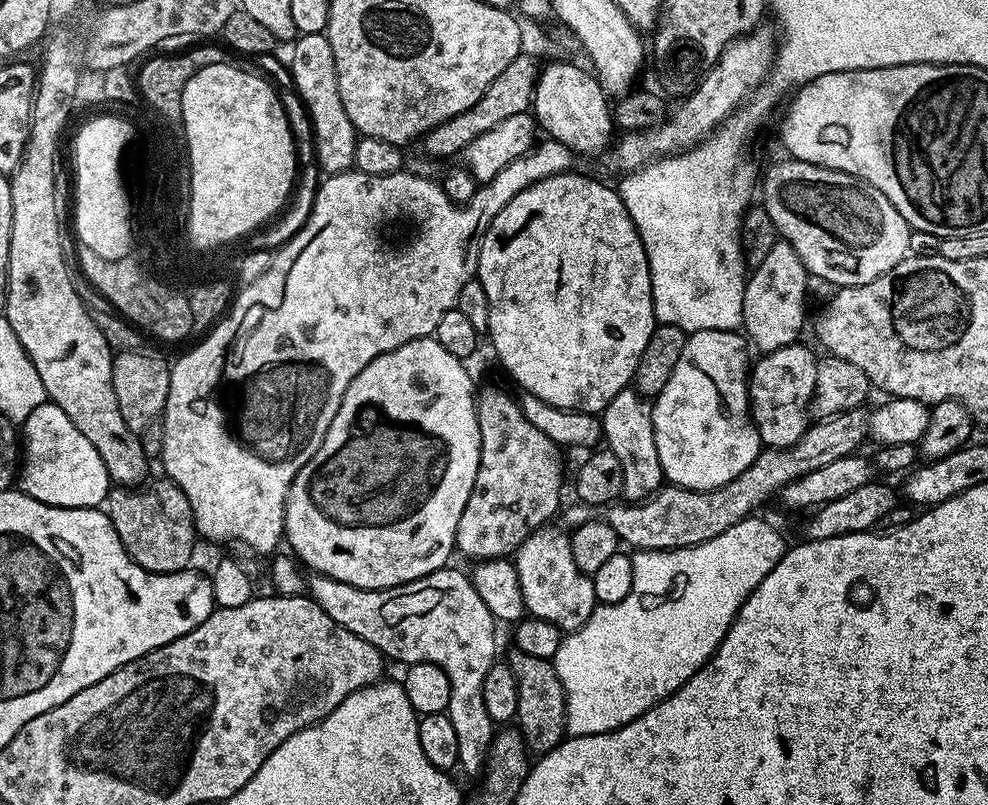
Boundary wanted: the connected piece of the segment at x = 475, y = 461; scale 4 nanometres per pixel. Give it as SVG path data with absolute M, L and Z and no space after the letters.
M425 338L411 340L374 358L374 362L370 362L354 382L350 382L338 406L338 414L334 414L334 422L330 422L326 438L322 438L322 446L318 446L318 450L314 450L311 458L301 466L286 494L284 540L292 547L291 555L305 569L312 568L308 570L359 588L393 588L436 572L451 561L448 559L454 556L458 518L462 518L462 510L466 510L466 498L470 498L470 490L474 490L480 465L480 431L476 417L478 388L472 385L472 376L464 367L465 361L454 358L446 346L434 338Z

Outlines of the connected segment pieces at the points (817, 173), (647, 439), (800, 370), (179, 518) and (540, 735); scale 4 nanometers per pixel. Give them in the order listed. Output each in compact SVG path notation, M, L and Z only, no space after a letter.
M784 158L781 164L770 165L765 176L763 173L762 192L763 188L762 206L770 214L777 233L790 246L794 246L798 258L802 258L805 268L815 279L817 276L820 280L829 280L840 288L857 288L860 284L874 282L874 278L886 274L909 255L910 229L906 218L898 214L882 190L870 186L857 176L810 162Z
M635 387L623 388L605 406L602 413L602 440L622 462L623 499L628 502L647 500L659 492L665 483L662 462L658 462L658 442L654 442L652 404L636 391Z
M797 342L784 346L782 350L765 352L759 359L757 364L755 361L751 365L748 373L748 407L752 410L752 420L764 448L789 448L798 442L798 438L802 438L810 423L812 393L816 390L817 353L812 353L804 342Z
M149 479L146 486L139 490L128 486L113 487L102 505L102 511L110 518L114 530L118 530L118 538L126 554L130 554L138 566L147 572L182 572L191 565L188 563L192 560L198 533L192 523L192 511L186 494L182 494L177 484L159 479Z
M515 650L509 651L506 663L514 674L514 682L518 686L518 710L514 717L524 744L529 753L543 754L554 750L560 741L565 739L568 719L566 718L566 694L562 682L556 673L552 660L534 658L534 654L526 654Z

